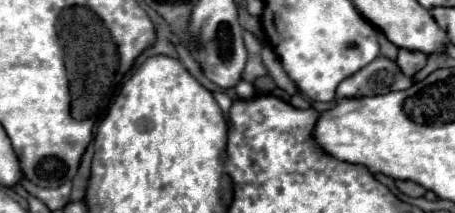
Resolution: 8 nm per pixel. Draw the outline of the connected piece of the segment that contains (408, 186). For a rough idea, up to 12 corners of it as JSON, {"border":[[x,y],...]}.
{"border":[[397,181],[397,189],[409,197],[423,197],[425,187],[413,181]]}

